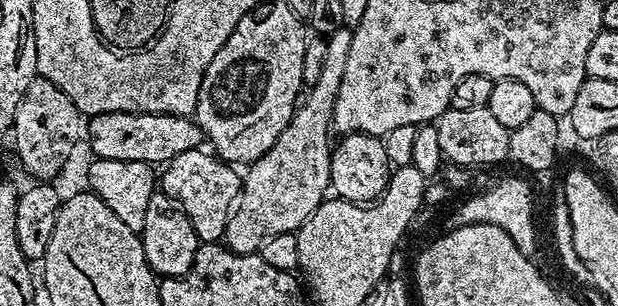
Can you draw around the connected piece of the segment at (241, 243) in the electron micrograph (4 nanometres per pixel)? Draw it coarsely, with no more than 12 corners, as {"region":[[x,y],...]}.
{"region":[[352,27],[329,34],[320,79],[250,163],[224,241],[256,253],[328,193],[332,109]]}

